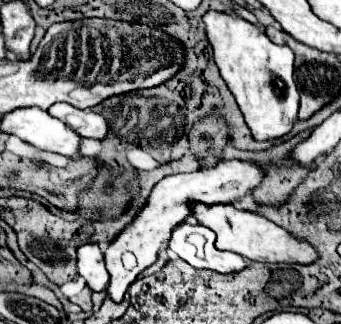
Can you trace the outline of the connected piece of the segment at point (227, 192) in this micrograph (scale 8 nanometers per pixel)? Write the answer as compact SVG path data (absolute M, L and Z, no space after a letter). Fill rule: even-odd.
M223 160L217 168L203 170L203 172L191 172L191 174L173 174L165 176L161 182L155 184L151 190L147 202L135 218L131 220L129 226L125 226L103 250L105 254L105 264L111 274L111 282L107 288L107 294L111 300L121 302L129 284L157 260L157 252L163 246L163 242L169 238L169 230L177 224L183 222L189 216L187 200L193 202L203 202L203 204L233 204L235 200L247 196L253 188L261 184L265 178L267 170L259 166L257 162L249 160Z

